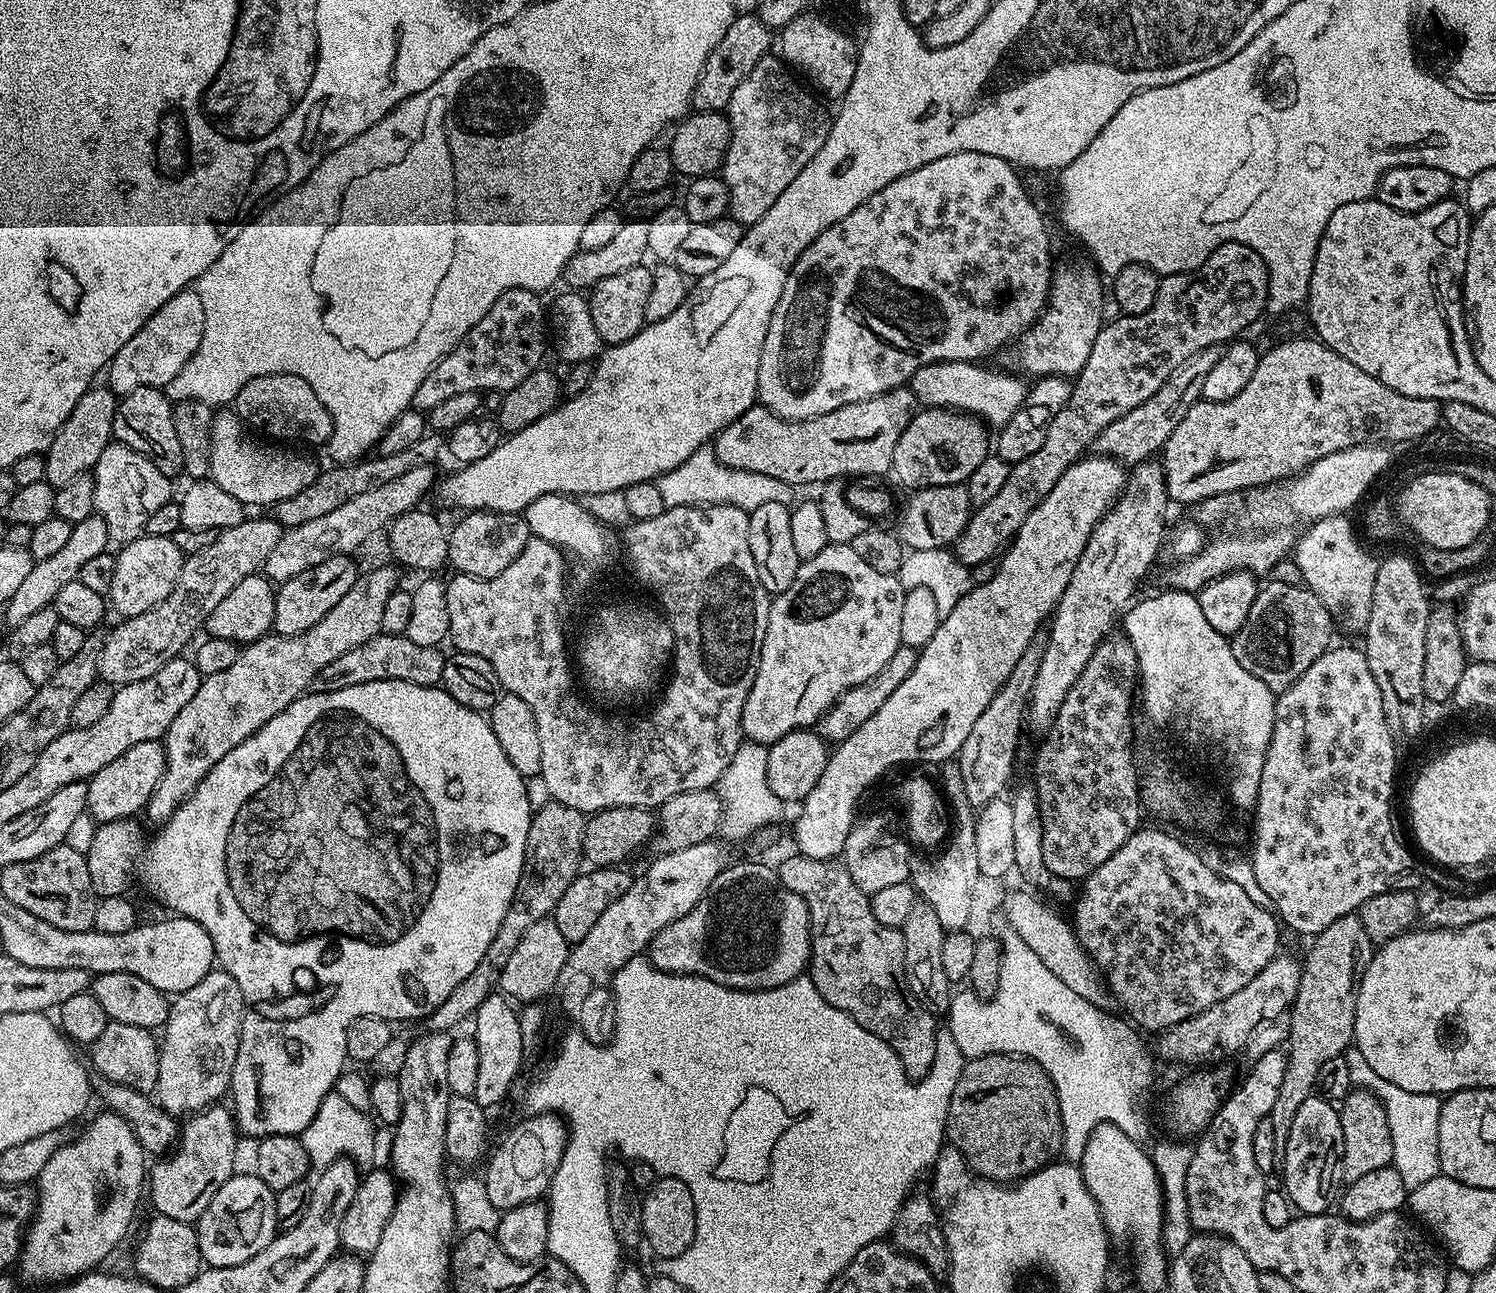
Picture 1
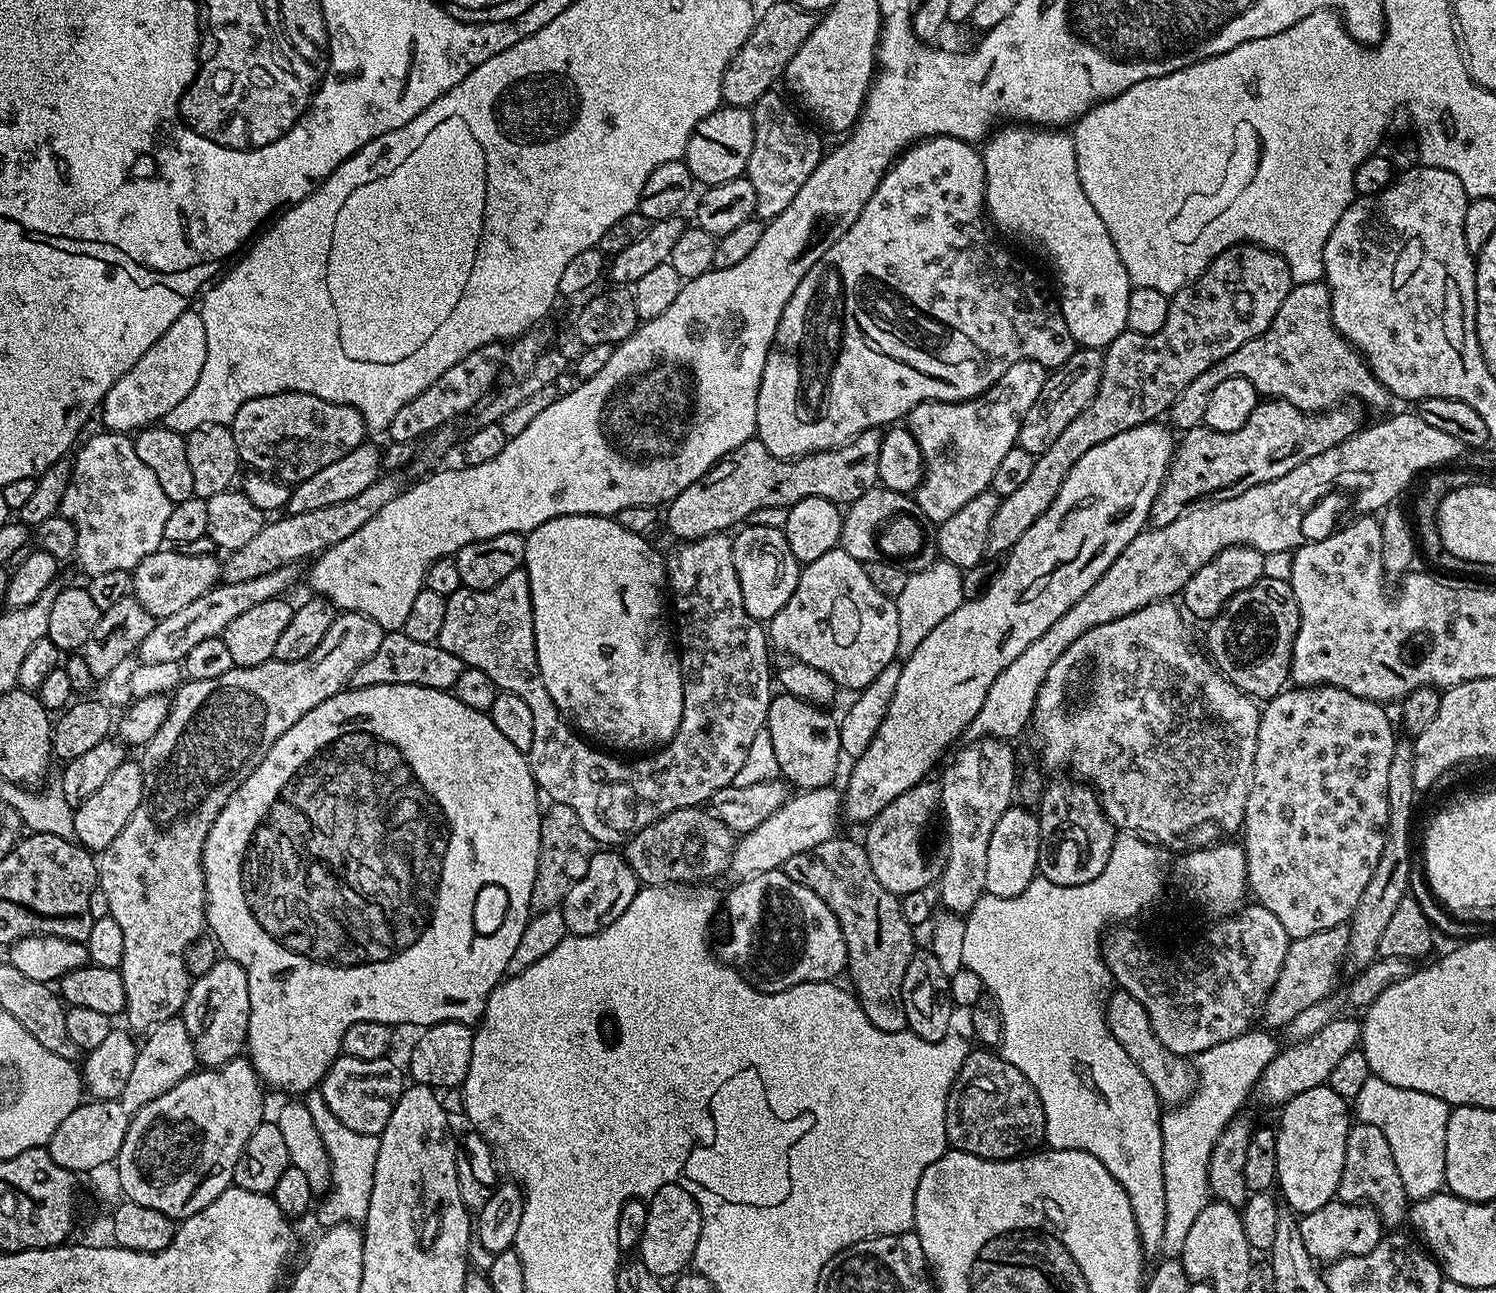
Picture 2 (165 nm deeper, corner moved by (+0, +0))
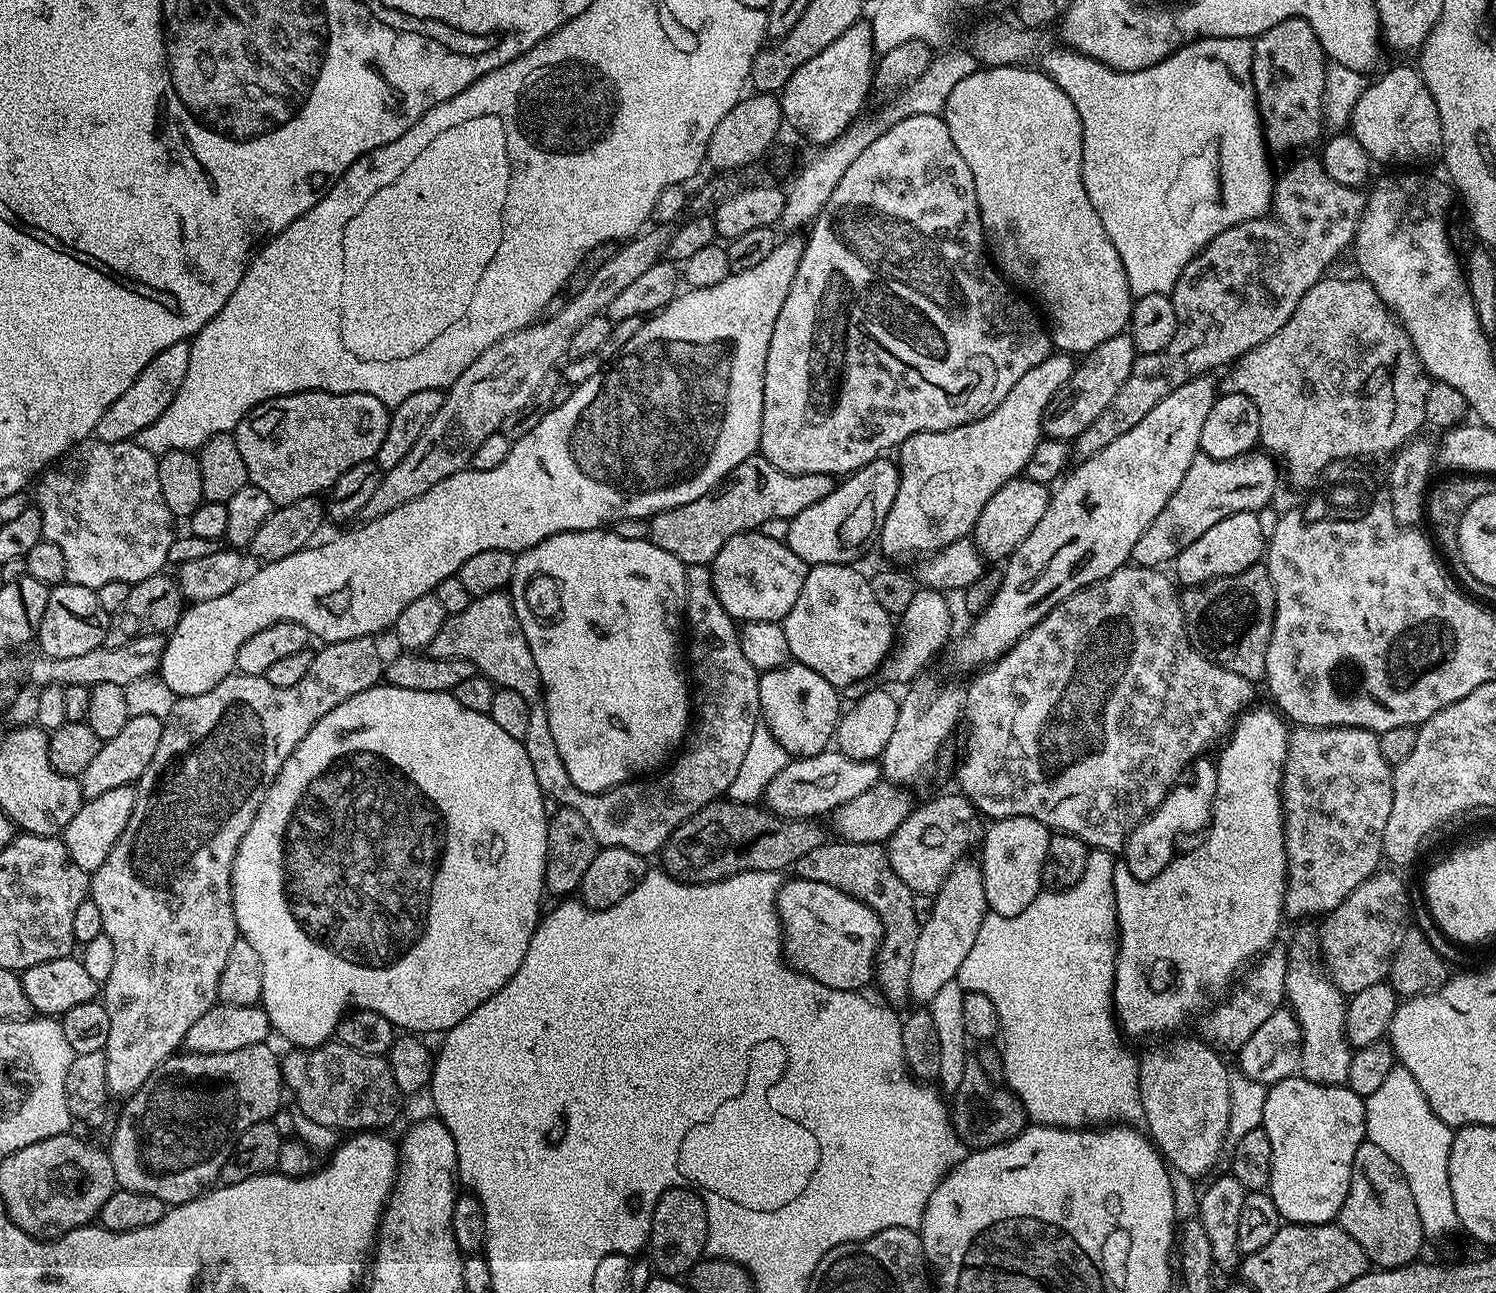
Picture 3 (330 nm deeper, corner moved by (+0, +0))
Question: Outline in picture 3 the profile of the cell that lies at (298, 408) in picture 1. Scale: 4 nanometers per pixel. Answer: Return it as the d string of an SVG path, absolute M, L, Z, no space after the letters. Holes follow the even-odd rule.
M295 392L262 402L247 412L234 429L242 462L246 462L248 483L262 490L276 506L327 493L346 470L360 462L375 460L378 446L386 438L389 415L390 410L374 394L361 392Z

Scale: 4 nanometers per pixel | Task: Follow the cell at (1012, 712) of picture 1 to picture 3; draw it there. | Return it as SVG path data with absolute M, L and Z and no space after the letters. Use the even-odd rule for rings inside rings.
M961 859L960 863L953 868L952 872L942 882L942 886L934 894L930 918L920 926L918 943L914 949L914 963L910 965L910 990L909 997L917 1000L917 1005L931 1005L932 999L946 982L956 979L958 970L962 970L962 962L966 954L970 954L974 946L974 938L978 938L978 930L982 930L982 922L989 915L988 903L986 902L986 886L982 882L982 870L975 859Z

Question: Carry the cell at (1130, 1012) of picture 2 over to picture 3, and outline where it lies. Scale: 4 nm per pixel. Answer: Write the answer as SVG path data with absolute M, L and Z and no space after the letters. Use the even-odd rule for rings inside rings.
M1193 1038L1193 1040L1184 1040L1174 1045L1169 1052L1164 1048L1152 1048L1144 1057L1141 1055L1138 1060L1138 1067L1140 1069L1140 1101L1142 1102L1142 1110L1144 1111L1143 1123L1145 1125L1148 1124L1148 1128L1146 1127L1147 1135L1150 1137L1152 1143L1156 1145L1164 1160L1182 1176L1199 1178L1199 1176L1206 1175L1215 1166L1216 1159L1219 1158L1220 1151L1224 1148L1224 1140L1227 1141L1229 1139L1228 1121L1232 1115L1232 1083L1230 1071L1228 1072L1227 1066L1224 1065L1224 1060L1220 1056L1223 1055L1213 1048L1211 1044L1206 1044L1199 1038Z

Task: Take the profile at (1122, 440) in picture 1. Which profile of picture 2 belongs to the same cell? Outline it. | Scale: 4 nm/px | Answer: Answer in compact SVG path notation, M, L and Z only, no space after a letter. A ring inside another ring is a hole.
M1324 282L1293 284L1292 289L1286 294L1286 302L1282 302L1282 306L1278 306L1278 314L1274 314L1272 324L1261 336L1250 338L1245 344L1238 346L1238 350L1234 350L1234 354L1226 354L1226 358L1222 358L1211 364L1206 370L1202 370L1202 374L1198 374L1198 378L1194 378L1194 382L1190 382L1190 386L1186 386L1186 390L1182 390L1182 394L1178 394L1178 398L1172 403L1170 409L1170 417L1172 416L1173 420L1171 423L1177 429L1180 427L1181 433L1201 427L1206 402L1210 402L1211 392L1221 382L1226 382L1226 378L1235 376L1246 378L1246 382L1254 385L1261 397L1284 400L1303 412L1327 412L1328 409L1337 407L1341 402L1351 401L1348 400L1351 396L1357 396L1361 400L1361 402L1359 401L1361 405L1369 404L1372 408L1384 408L1387 406L1388 400L1390 401L1388 389L1382 386L1382 382L1378 382L1378 378L1368 368L1368 363L1364 361L1360 351L1334 326L1332 299L1328 293L1327 283Z

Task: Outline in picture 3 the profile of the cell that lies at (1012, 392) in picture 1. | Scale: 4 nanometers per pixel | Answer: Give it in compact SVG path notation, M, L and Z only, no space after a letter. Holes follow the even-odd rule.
M1068 354L1047 356L1038 366L1026 370L1018 382L1014 382L1014 390L998 402L990 414L978 418L969 424L954 426L941 432L916 432L900 443L898 449L898 467L900 485L894 498L894 506L890 506L890 514L886 514L884 523L878 528L878 544L889 556L889 561L896 562L903 552L939 552L954 542L971 537L972 528L978 522L978 514L982 514L982 506L994 498L994 494L1006 482L1021 475L1030 462L1044 430L1044 411L1046 406L1058 394L1058 390L1072 376L1074 360Z

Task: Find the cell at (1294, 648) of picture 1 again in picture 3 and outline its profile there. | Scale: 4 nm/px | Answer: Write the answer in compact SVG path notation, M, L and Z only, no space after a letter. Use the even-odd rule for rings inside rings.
M1263 563L1242 570L1242 574L1212 580L1199 588L1185 587L1180 592L1180 608L1184 612L1184 625L1190 642L1203 656L1234 674L1242 674L1242 678L1247 680L1253 682L1264 680L1266 650L1270 646L1270 634L1276 613L1276 595L1274 594L1274 582Z

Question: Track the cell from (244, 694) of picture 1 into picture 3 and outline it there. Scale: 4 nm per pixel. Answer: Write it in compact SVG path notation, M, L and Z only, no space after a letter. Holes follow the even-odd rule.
M359 636L333 644L325 643L321 647L324 649L313 655L310 670L306 670L302 682L294 686L274 686L274 682L270 682L265 676L227 676L222 682L218 682L218 686L214 686L214 690L206 690L206 694L179 697L172 712L164 720L162 742L158 744L158 751L150 766L138 781L134 814L130 814L130 822L126 830L122 830L122 838L118 838L118 842L110 850L106 862L102 862L102 866L98 866L98 870L90 876L90 899L98 904L99 913L102 914L103 935L114 942L114 970L102 984L102 1003L106 1006L106 1014L110 1014L110 1038L106 1038L103 1050L106 1056L106 1086L113 1097L133 1096L146 1082L146 1078L150 1078L150 1074L154 1074L154 1070L158 1070L158 1066L162 1066L162 1062L183 1045L186 1030L190 1030L190 1026L194 1026L194 1022L198 1022L198 1018L202 1018L202 1014L206 1014L206 1010L210 1010L218 1002L218 984L222 972L226 970L230 950L238 939L232 905L232 867L242 838L246 838L246 832L250 830L250 824L258 814L258 806L262 806L278 770L282 770L286 758L294 754L298 742L302 742L302 738L310 734L314 722L318 722L322 714L330 714L334 706L342 706L346 698L354 698L354 694L362 694L362 690L370 690L381 683L386 664L383 659L380 661L380 648L376 642L373 637Z

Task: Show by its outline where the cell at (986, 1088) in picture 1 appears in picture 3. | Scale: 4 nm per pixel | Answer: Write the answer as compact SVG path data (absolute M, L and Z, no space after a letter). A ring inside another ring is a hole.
M975 1058L966 1062L966 1074L962 1074L962 1083L954 1094L950 1106L950 1119L955 1135L969 1149L989 1148L1013 1140L1026 1127L1026 1117L1022 1102L1007 1087L982 1074L982 1066Z

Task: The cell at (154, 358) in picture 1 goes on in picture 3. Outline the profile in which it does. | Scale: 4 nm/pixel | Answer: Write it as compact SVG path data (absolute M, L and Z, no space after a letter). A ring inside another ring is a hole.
M183 343L166 346L166 350L162 350L162 354L153 358L146 370L138 374L134 386L130 386L130 390L126 390L126 394L122 394L122 398L118 398L118 402L114 402L114 406L110 406L106 414L102 414L94 433L95 439L102 442L132 440L142 430L149 428L154 421L162 418L166 406L174 402L174 394L178 394L178 386L182 386L186 370L190 370L189 345Z

